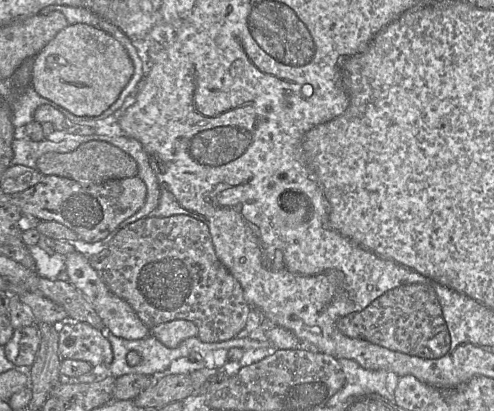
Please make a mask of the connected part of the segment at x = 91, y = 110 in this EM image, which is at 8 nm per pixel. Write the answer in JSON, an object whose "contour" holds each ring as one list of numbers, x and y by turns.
{"contour":[[84,23,69,24,33,58,31,86,41,96,80,117,106,111,134,73,122,44,106,31]]}

